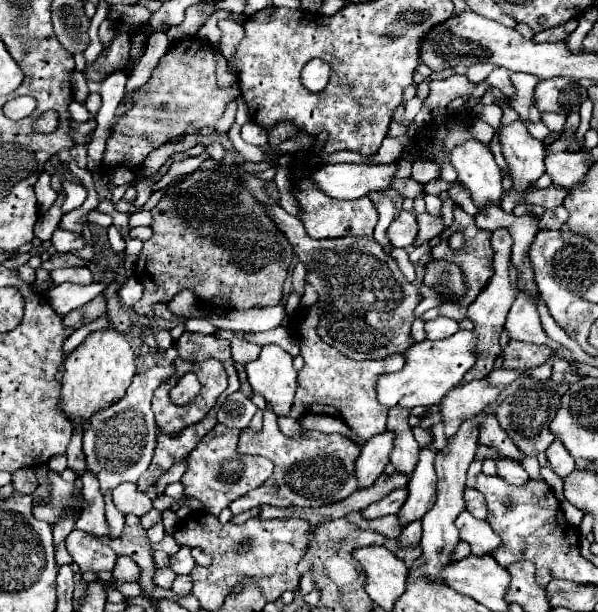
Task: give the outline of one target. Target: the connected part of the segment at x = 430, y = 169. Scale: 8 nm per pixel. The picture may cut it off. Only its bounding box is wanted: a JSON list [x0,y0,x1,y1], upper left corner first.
[411,159,440,184]

